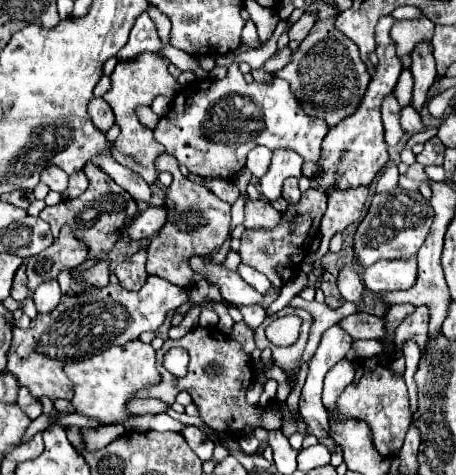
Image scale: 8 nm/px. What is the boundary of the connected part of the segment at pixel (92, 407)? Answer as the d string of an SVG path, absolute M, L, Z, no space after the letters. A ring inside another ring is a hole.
M133 340L117 348L107 348L101 354L81 362L71 362L65 366L65 372L75 382L73 406L77 408L77 412L99 418L103 424L115 424L131 416L129 412L125 412L125 402L129 402L137 390L147 388L159 378L155 368L155 350L151 348L151 344L145 344L141 340Z

